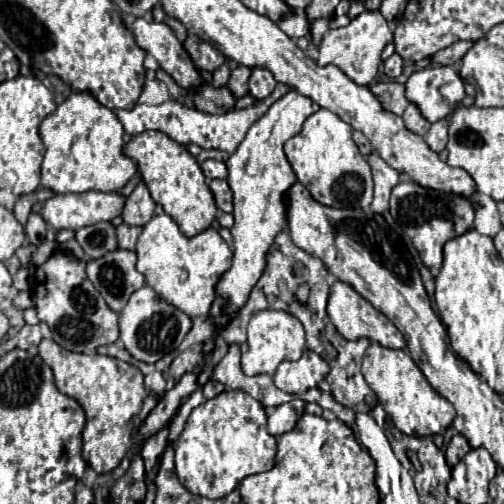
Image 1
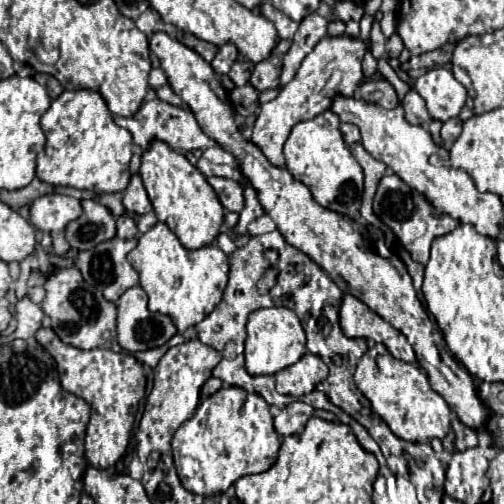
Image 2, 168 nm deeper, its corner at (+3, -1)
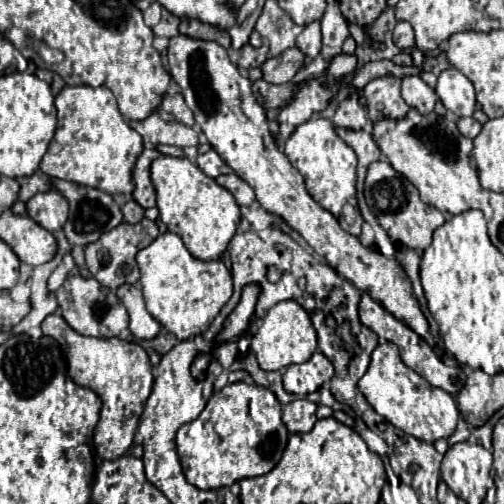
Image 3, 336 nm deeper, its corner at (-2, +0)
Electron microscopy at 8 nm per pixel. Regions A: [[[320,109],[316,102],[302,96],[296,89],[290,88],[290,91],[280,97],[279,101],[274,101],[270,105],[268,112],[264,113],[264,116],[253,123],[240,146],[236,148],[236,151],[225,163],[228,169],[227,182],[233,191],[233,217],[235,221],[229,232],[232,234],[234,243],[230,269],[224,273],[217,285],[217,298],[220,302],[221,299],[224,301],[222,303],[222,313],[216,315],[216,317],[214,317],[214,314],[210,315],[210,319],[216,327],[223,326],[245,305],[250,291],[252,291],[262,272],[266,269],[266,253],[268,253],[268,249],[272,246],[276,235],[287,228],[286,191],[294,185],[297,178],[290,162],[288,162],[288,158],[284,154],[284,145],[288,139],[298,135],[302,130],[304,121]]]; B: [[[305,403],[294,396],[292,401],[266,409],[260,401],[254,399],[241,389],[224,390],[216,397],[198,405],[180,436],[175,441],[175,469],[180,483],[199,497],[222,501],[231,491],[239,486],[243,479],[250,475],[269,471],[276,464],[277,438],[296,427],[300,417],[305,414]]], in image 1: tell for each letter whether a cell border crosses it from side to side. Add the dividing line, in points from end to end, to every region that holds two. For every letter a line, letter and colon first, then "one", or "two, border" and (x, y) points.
A: one
B: two, border (267, 409), (266, 427), (276, 438)

